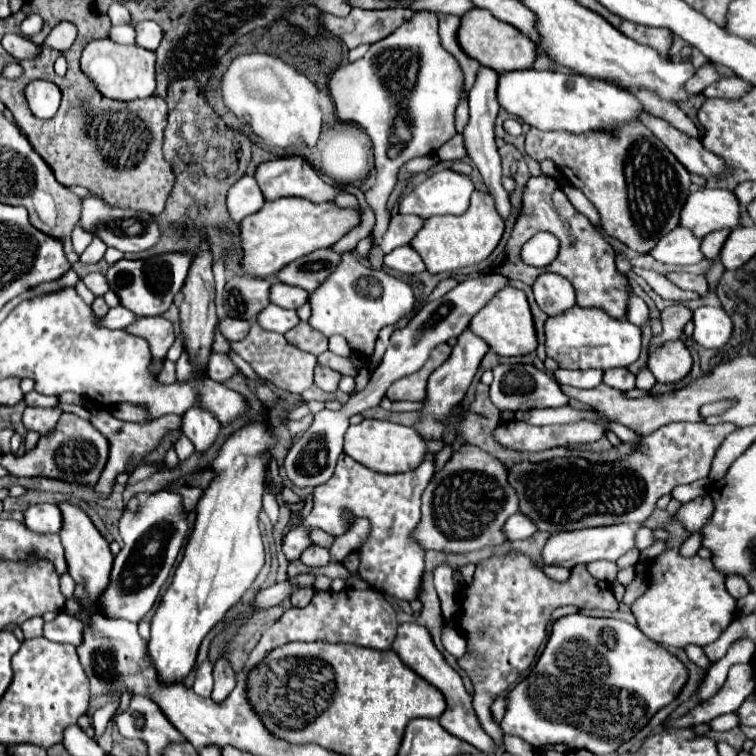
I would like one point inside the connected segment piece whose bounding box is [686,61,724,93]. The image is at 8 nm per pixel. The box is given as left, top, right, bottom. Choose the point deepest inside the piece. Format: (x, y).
(706, 75)

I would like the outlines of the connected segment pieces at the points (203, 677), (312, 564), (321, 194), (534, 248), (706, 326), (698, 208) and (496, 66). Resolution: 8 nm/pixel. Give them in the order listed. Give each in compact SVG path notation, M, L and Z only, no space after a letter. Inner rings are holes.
M204 661L198 671L196 671L196 681L194 681L194 693L200 697L210 697L212 693L212 663Z
M310 545L310 547L302 553L300 561L302 561L306 567L316 569L316 567L322 567L322 565L326 565L326 563L330 561L330 553L328 553L328 549L324 549L324 547L320 547L320 545Z
M290 155L290 157L282 157L282 159L260 163L256 167L256 171L254 171L254 177L256 177L256 181L260 185L260 191L262 191L266 201L276 201L280 197L300 197L300 199L308 199L312 203L324 203L324 201L334 201L336 195L344 193L344 189L324 181L312 169L312 165L300 155Z
M550 233L534 235L526 247L522 247L522 259L534 267L546 267L558 255L558 239Z
M698 307L694 311L694 341L702 347L718 349L732 335L732 321L722 307Z
M704 187L688 195L680 213L680 225L702 239L718 229L734 229L740 225L740 203L734 193Z
M470 9L460 17L460 27L456 33L458 45L466 55L476 59L480 65L494 69L496 73L502 71L518 71L518 69L528 69L534 63L534 57L538 53L538 47L526 39L516 27L506 25L504 21L496 19L490 11L486 9Z

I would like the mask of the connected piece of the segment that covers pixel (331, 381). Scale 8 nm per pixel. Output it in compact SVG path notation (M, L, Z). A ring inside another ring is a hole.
M316 363L316 369L314 369L314 383L316 387L320 387L322 391L336 391L336 385L338 385L338 377L340 373L332 371L330 367L324 367L320 363Z

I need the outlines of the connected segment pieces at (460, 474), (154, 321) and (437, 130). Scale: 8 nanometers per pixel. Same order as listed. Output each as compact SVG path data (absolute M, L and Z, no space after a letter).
M462 445L458 447L450 461L438 471L432 481L428 483L422 495L422 519L414 529L414 539L422 549L436 549L436 551L454 551L454 553L468 553L482 549L486 545L498 545L506 537L502 535L504 521L518 511L518 497L514 489L506 483L506 467L492 455L484 453L478 447Z
M142 317L134 325L126 327L126 331L148 339L152 357L160 359L160 361L166 359L166 353L172 347L174 337L176 337L172 323L166 321L164 317Z
M418 11L412 21L400 25L392 35L372 43L362 59L338 67L328 83L340 121L366 129L374 145L376 185L364 193L376 211L374 245L382 243L382 235L390 223L386 203L396 185L398 169L414 157L434 155L456 135L454 121L464 73L454 55L440 45L438 19L430 13L424 15Z

